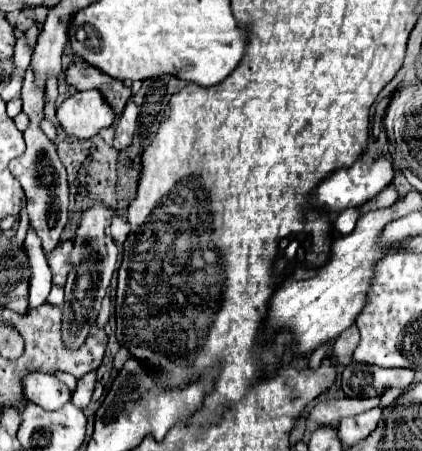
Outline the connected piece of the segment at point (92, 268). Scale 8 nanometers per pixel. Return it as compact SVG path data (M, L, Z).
M95 204L87 212L83 212L81 226L77 230L77 238L73 242L71 252L71 272L65 284L65 304L63 304L63 318L61 318L61 334L63 344L69 350L77 350L85 338L89 336L91 326L101 310L101 300L107 294L109 282L113 272L117 270L117 246L111 238L109 226L113 220L113 212L101 204Z

